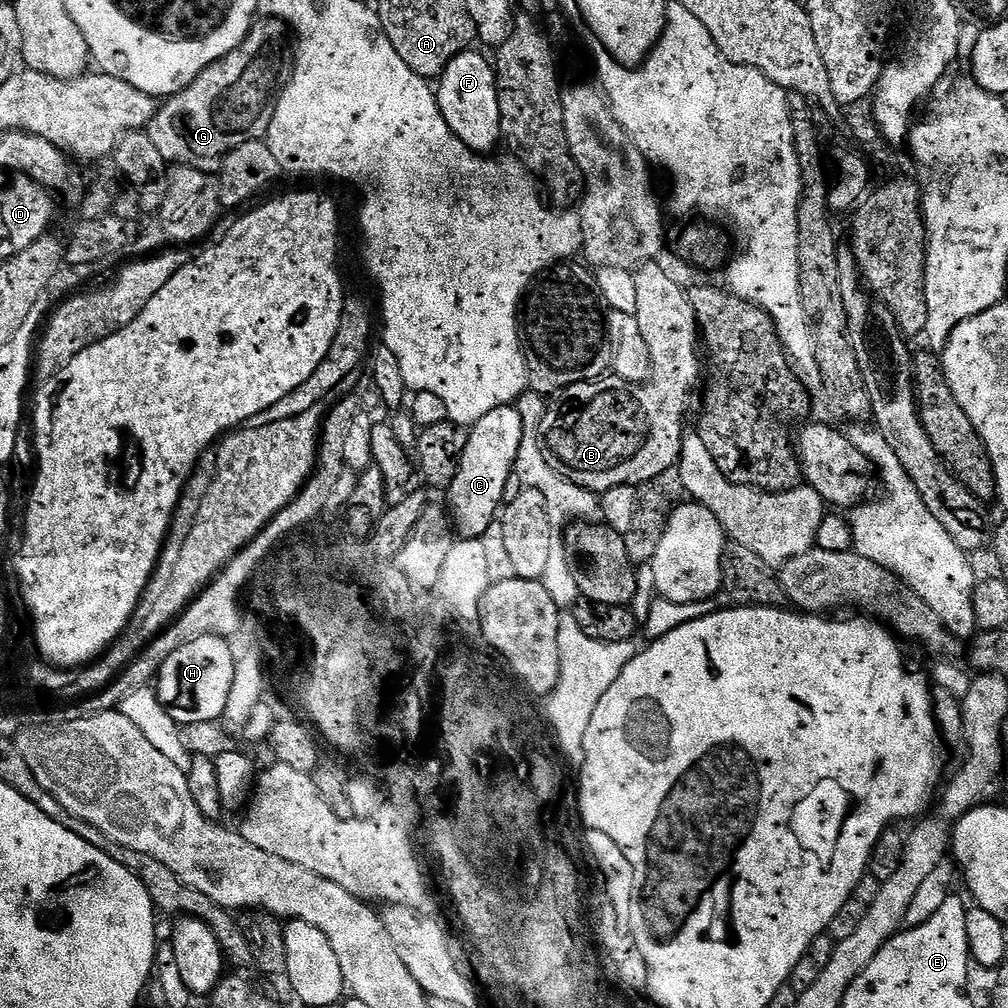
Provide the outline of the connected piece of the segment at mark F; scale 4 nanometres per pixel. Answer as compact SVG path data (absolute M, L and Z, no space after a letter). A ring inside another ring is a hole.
M462 51L452 59L450 66L446 66L446 70L438 77L434 91L442 118L446 118L446 126L450 126L454 135L472 152L488 154L502 140L496 69L489 57L487 60L482 53L472 51Z

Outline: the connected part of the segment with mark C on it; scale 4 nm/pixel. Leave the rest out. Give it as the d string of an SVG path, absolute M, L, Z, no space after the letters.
M511 404L490 410L469 429L466 448L462 454L454 482L446 490L446 511L453 531L459 539L481 539L489 526L497 523L501 511L503 490L514 474L518 446L522 442L524 423L520 411Z

